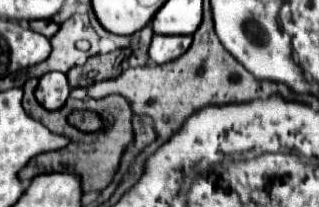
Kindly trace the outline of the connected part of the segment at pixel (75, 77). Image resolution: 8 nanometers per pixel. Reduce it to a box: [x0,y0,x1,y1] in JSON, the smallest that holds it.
[68,51,124,87]

